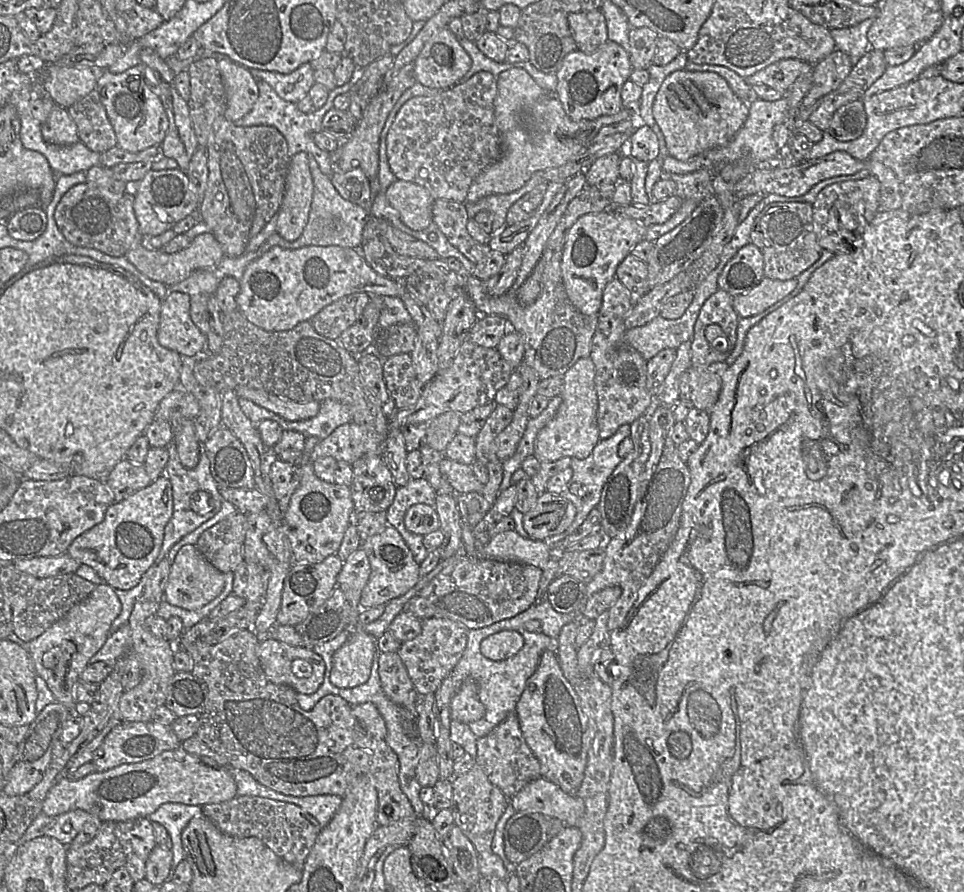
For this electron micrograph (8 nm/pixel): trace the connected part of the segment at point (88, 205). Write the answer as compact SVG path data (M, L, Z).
M85 182L71 187L63 195L54 211L54 219L69 243L95 249L112 257L122 257L134 245L142 243L145 238L140 233L133 204L133 190L117 196Z

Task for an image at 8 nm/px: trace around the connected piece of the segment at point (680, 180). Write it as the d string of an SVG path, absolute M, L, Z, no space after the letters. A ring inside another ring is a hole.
M707 169L687 174L663 173L662 179L673 181L676 184L675 195L685 201L666 222L647 227L644 240L655 242L681 224L697 208L700 201L715 196L712 185L713 176Z

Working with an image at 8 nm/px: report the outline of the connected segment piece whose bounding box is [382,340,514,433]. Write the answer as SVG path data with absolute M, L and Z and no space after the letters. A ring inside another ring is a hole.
M465 341L456 352L450 366L427 383L414 406L406 409L395 408L389 400L382 411L389 415L389 433L394 429L404 429L411 425L427 423L437 416L456 411L464 413L478 406L494 401L496 393L504 388L514 369L503 359L495 348L486 348Z

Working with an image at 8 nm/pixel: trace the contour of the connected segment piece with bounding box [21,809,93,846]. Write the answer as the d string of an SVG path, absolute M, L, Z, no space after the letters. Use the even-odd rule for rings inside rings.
M75 809L57 816L41 813L24 833L21 843L41 836L50 836L68 846L93 815L82 809Z

